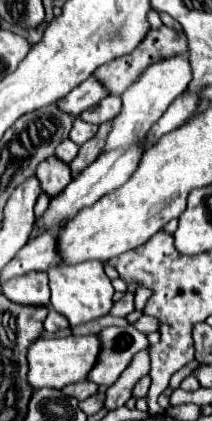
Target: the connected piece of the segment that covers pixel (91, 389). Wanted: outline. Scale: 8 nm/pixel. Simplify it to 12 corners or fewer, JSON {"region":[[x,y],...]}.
{"region":[[89,380],[65,386],[63,392],[85,400],[97,392]]}

